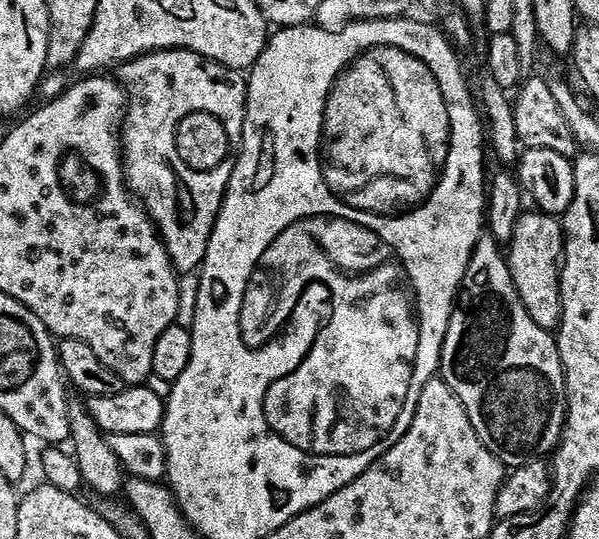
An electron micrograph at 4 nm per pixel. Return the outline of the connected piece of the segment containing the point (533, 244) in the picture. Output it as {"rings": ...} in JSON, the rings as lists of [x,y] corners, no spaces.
{"rings":[[[532,210],[532,213],[521,215],[518,226],[514,230],[514,238],[507,249],[508,265],[512,271],[512,277],[516,283],[518,294],[534,322],[538,326],[549,330],[556,330],[560,327],[562,318],[562,298],[560,297],[560,270],[564,258],[564,241],[566,237],[561,221],[555,216],[549,216],[546,212]]]}

